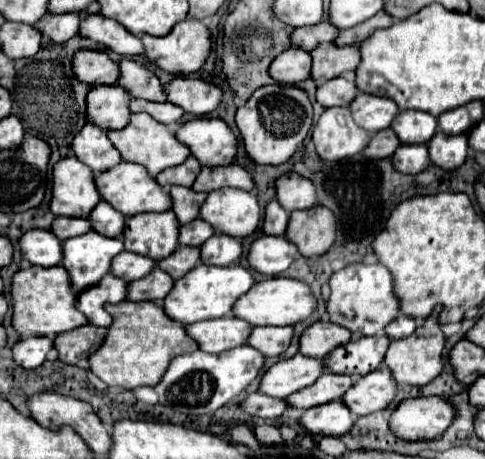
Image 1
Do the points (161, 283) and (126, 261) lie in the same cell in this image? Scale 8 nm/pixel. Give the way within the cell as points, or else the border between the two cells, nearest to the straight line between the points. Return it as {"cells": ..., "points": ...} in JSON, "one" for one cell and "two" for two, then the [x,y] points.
{"cells":"two","points":[[129,283],[145,278],[146,276],[148,276],[148,274],[151,274],[158,267]]}

